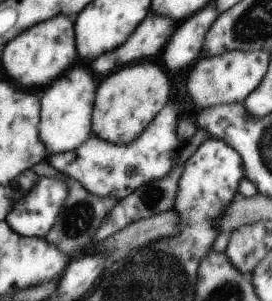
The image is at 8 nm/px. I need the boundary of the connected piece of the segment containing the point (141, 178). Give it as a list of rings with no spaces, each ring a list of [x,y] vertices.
[[[168,104],[168,110],[164,110],[164,114],[156,114],[140,132],[140,136],[128,144],[111,144],[92,136],[84,140],[75,150],[52,154],[44,159],[56,172],[76,180],[91,194],[120,200],[128,197],[128,194],[135,193],[141,185],[165,178],[172,170],[172,166],[176,166],[180,154],[178,150],[180,144],[176,140],[176,122],[178,122],[176,106]]]

